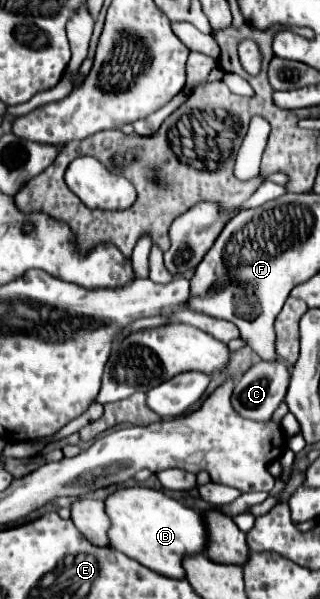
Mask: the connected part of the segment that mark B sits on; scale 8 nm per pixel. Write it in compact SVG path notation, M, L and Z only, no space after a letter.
M126 487L118 489L104 501L106 515L110 517L110 547L122 551L130 559L142 563L144 567L168 575L172 579L182 579L182 559L192 553L204 551L206 527L202 513L186 507L184 503L168 497L164 491L148 487Z

